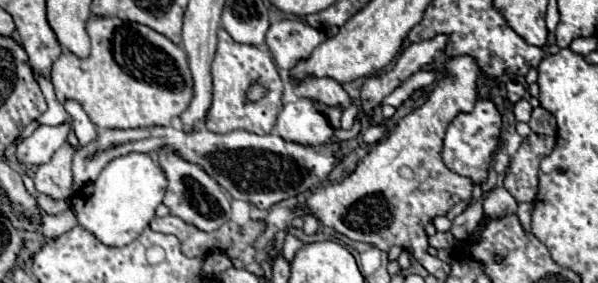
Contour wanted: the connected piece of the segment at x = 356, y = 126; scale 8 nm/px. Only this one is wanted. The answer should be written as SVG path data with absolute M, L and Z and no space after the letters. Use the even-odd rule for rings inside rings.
M362 113L358 114L357 117L355 118L352 128L348 131L345 131L341 128L335 129L334 136L335 136L336 140L346 141L346 140L349 140L349 139L357 136L361 130L362 117L363 117Z

